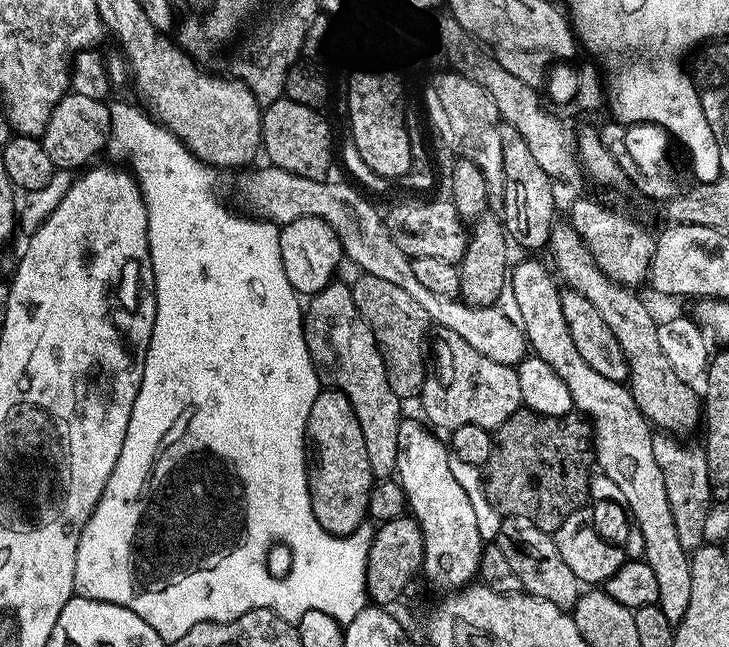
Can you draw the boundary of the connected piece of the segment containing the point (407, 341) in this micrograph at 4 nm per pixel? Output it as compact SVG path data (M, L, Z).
M363 274L357 277L350 284L354 306L358 306L362 318L374 334L386 366L390 390L394 390L394 394L404 402L408 402L411 396L412 399L419 397L430 371L430 321L426 310L422 310L420 303L395 282Z

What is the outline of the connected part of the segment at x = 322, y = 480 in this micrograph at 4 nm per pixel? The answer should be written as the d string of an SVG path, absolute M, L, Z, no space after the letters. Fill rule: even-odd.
M324 388L310 406L307 439L310 441L310 467L308 470L308 493L312 495L314 518L331 536L348 536L357 532L369 519L368 503L374 487L370 470L370 458L366 454L366 438L362 438L362 426L358 426L358 414L346 394L336 388Z

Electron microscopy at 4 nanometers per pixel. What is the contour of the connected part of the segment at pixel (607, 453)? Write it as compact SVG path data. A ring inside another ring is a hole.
M524 260L517 268L515 265L511 269L510 283L518 302L518 323L524 329L524 337L535 356L542 358L542 362L546 362L546 366L550 366L550 370L554 370L558 378L566 382L566 390L570 390L575 411L590 421L594 433L595 463L599 471L622 490L626 508L632 511L632 516L636 519L633 520L635 527L640 528L645 539L642 558L650 566L650 570L654 570L658 582L658 604L662 614L666 614L666 618L670 618L670 622L675 626L686 614L686 606L690 606L690 554L684 549L682 542L678 542L678 526L674 526L674 514L670 514L666 482L662 482L662 470L658 470L658 462L654 462L653 425L640 412L638 402L634 402L631 387L627 383L603 377L598 374L598 370L589 366L582 354L578 354L578 346L574 346L574 338L570 338L570 326L566 326L566 318L562 315L561 285L550 268L549 272L540 260Z

